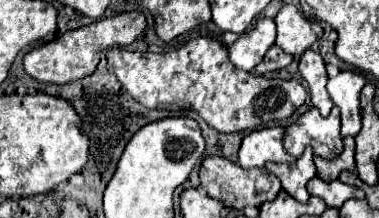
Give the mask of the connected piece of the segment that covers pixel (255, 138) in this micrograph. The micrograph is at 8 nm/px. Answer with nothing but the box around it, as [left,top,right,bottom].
[237,126,295,170]

